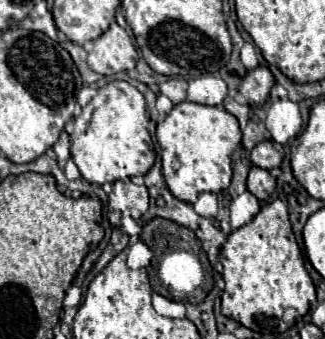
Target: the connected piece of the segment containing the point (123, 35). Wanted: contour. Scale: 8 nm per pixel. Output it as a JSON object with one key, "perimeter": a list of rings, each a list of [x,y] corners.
{"perimeter":[[[116,22],[110,24],[110,28],[92,42],[92,50],[88,52],[88,66],[102,74],[112,76],[122,70],[132,70],[136,66],[138,52],[124,28],[120,28]]]}

